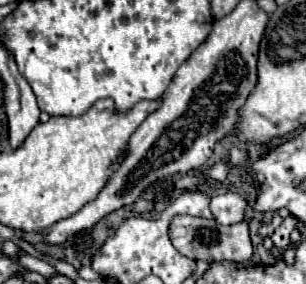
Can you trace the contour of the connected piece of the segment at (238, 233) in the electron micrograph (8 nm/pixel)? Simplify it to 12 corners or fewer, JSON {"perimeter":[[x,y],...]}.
{"perimeter":[[177,216],[169,238],[187,258],[249,262],[249,222]]}

